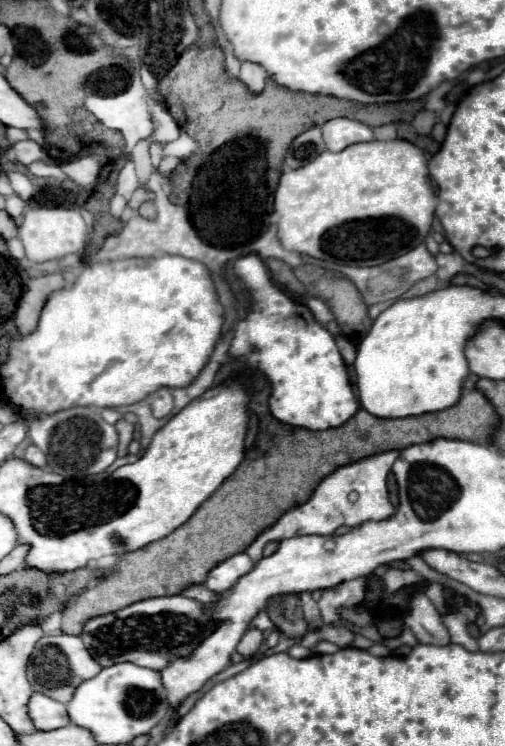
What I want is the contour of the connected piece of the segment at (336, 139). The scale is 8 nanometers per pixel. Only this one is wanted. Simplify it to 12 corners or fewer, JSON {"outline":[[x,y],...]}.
{"outline":[[352,118],[324,122],[330,152],[374,140],[370,126]]}

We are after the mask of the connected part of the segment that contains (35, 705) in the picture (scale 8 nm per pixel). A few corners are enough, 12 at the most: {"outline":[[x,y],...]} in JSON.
{"outline":[[44,694],[28,710],[38,730],[70,724],[66,706]]}

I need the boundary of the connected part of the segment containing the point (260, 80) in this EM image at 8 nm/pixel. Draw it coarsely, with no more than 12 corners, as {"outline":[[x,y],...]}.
{"outline":[[242,62],[240,78],[254,94],[264,90],[268,74],[256,62]]}

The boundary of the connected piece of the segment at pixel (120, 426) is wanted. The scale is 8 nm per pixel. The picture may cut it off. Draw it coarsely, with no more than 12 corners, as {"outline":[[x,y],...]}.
{"outline":[[124,418],[116,422],[120,434],[118,456],[128,454],[128,444],[134,434],[134,426]]}

